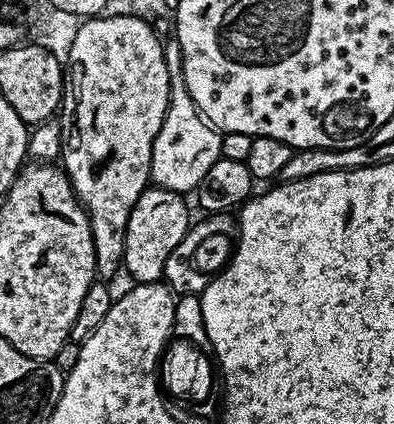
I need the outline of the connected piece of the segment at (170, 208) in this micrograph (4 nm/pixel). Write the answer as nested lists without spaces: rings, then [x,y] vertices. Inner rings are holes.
[[[149,187],[134,203],[134,211],[130,211],[130,223],[126,227],[126,247],[124,248],[123,268],[133,278],[133,282],[160,281],[164,276],[164,264],[170,253],[182,243],[188,234],[188,205],[183,196],[169,189]]]

